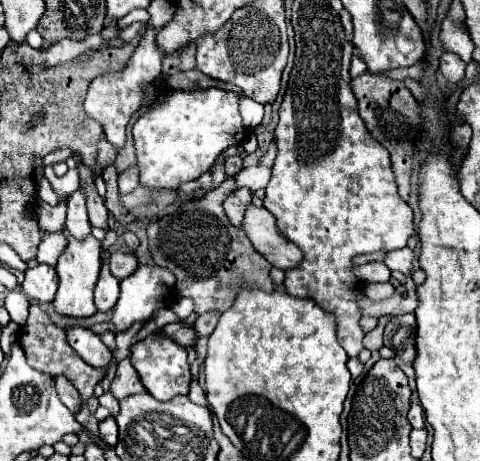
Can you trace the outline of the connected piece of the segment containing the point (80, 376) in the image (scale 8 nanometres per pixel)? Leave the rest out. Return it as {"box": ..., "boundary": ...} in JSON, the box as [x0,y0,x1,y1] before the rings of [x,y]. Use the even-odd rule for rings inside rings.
{"box":[19,305,105,425],"boundary":[[[31,305],[27,325],[21,327],[19,343],[23,345],[23,351],[25,351],[27,359],[29,359],[29,363],[31,363],[37,371],[41,371],[41,373],[49,373],[49,375],[51,375],[51,373],[65,375],[65,377],[77,387],[77,391],[79,391],[79,395],[81,395],[81,401],[83,401],[85,405],[77,411],[75,419],[77,419],[81,425],[87,423],[87,419],[89,419],[89,415],[91,415],[91,413],[87,411],[87,399],[93,395],[95,385],[101,383],[101,381],[105,379],[105,373],[103,373],[101,369],[95,369],[95,367],[85,363],[85,361],[73,351],[73,347],[67,343],[65,331],[61,331],[59,327],[55,327],[55,325],[51,323],[49,315],[47,315],[45,311],[41,311],[37,305]]]}

